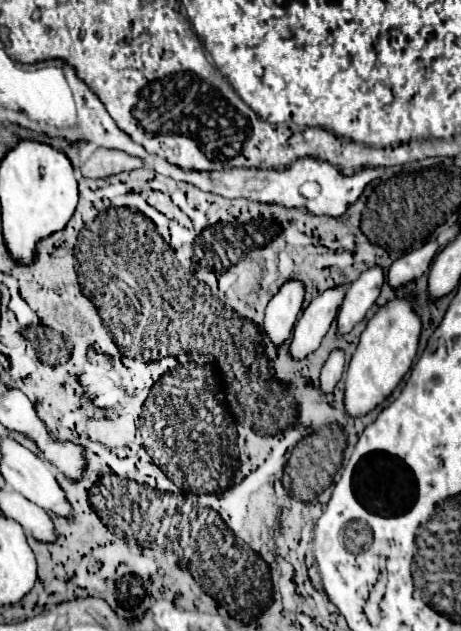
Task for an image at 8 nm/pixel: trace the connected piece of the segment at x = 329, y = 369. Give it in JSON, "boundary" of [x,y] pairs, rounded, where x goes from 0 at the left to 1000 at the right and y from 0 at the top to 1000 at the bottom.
{"boundary":[[[720,556],[720,563],[711,566],[711,572],[703,575],[698,591],[694,591],[694,616],[698,616],[703,626],[725,620],[729,607],[742,597],[742,588],[746,588],[746,559],[742,556]]]}

